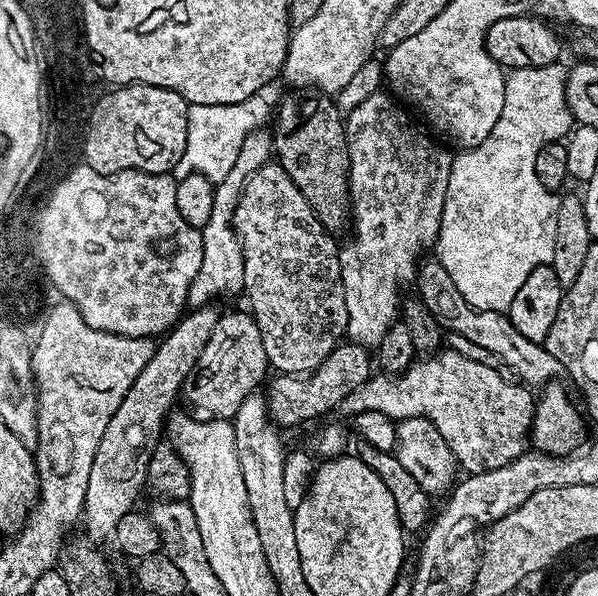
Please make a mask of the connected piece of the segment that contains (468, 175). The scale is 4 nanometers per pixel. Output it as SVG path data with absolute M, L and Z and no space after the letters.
M563 64L537 69L514 69L504 79L502 115L494 123L494 131L478 143L478 147L457 152L452 159L450 179L446 187L446 203L442 207L440 230L434 246L435 256L446 267L446 275L454 279L454 287L475 309L507 311L518 295L518 287L526 283L526 275L539 265L551 265L554 259L554 227L560 206L557 194L544 189L534 175L534 159L544 145L560 143L574 128L572 113L564 102L566 69Z

